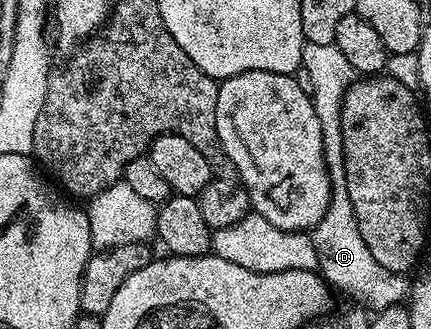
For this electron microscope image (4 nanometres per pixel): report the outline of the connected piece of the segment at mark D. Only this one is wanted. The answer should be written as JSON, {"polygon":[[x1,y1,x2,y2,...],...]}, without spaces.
{"polygon":[[305,42,303,47,301,68,309,72,311,83,314,86,314,93,311,97,312,106,315,109,315,115,318,117,319,127,322,128,324,162,327,164,332,185,331,201,327,207,327,213,312,231,315,249,318,251,319,272,331,286,335,287,336,285,342,289,347,288,365,297,367,301,365,304,371,310,379,311,390,306,399,305,407,298,410,291,410,283,403,274,390,271,389,268,384,267,374,259,374,255,371,254,366,241,362,239,362,233,358,229,357,219,353,213,353,204,350,203,349,188,346,187,345,153,342,147,341,103,344,101,345,91,355,80,355,69,350,67,350,63,346,60,346,55,338,50,335,43,320,44,308,42]]}

